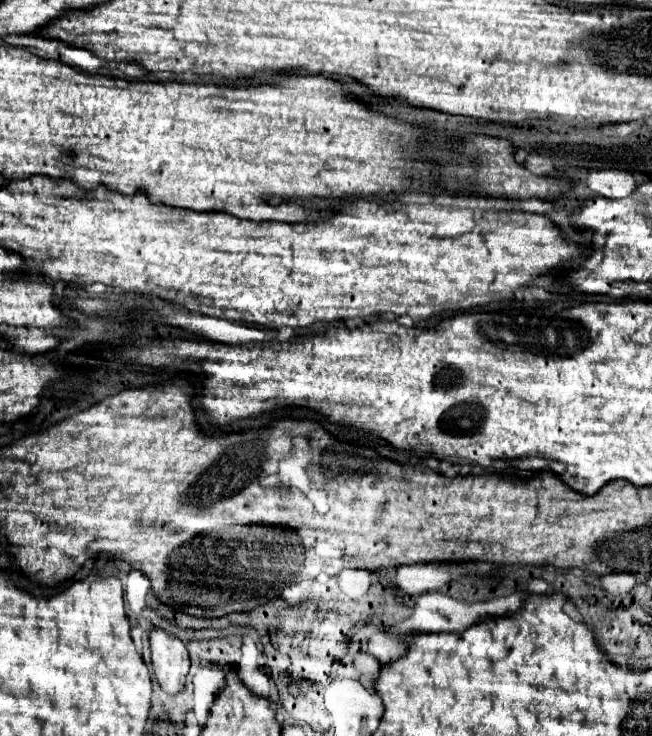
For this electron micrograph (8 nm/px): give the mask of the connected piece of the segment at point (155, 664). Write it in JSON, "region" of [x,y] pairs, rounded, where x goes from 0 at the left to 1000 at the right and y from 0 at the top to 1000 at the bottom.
{"region":[[[233,853],[230,878],[233,878],[233,910],[239,924],[258,943],[276,940],[285,927],[291,905],[285,875],[273,864],[258,861],[248,853]]]}

